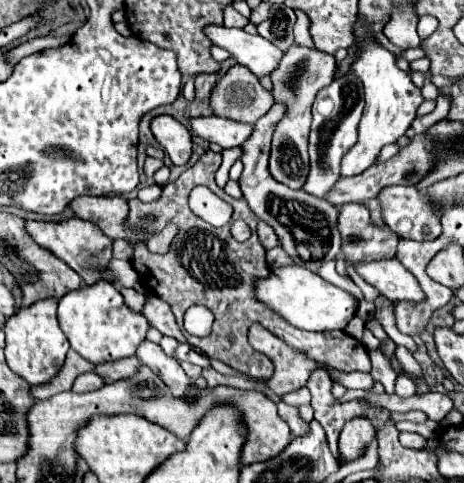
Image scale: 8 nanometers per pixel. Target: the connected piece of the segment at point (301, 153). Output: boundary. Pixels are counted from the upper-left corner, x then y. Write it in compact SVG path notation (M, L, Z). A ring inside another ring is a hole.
M290 46L276 70L270 74L272 78L272 96L274 102L280 102L286 106L286 114L280 118L280 122L274 128L272 134L272 150L269 157L269 171L272 177L293 190L299 190L308 176L308 130L312 122L312 102L318 94L320 88L328 86L338 70L338 62L334 56L318 50L318 48L308 48L308 46ZM288 166L288 170L284 168Z

